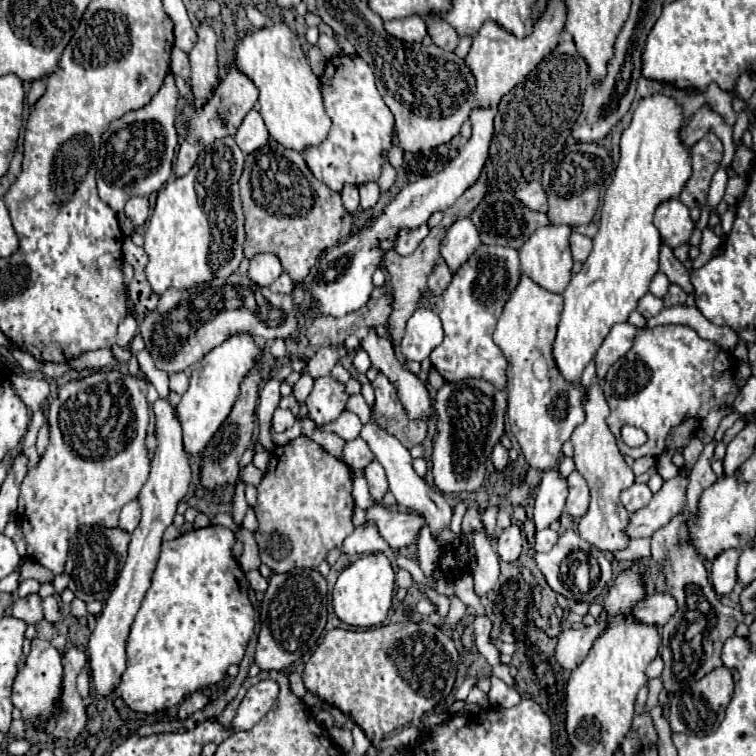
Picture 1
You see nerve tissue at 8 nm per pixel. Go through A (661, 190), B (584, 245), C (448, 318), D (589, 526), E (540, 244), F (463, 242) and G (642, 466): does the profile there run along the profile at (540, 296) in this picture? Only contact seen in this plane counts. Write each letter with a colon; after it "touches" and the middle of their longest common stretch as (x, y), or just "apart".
A: touches (551, 347)
B: apart
C: touches (499, 318)
D: touches (583, 411)
E: touches (539, 284)
F: apart
G: apart

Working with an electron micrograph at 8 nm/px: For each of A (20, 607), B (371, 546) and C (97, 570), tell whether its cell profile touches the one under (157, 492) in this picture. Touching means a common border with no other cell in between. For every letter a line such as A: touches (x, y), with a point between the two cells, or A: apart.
A: apart
B: apart
C: touches (121, 568)

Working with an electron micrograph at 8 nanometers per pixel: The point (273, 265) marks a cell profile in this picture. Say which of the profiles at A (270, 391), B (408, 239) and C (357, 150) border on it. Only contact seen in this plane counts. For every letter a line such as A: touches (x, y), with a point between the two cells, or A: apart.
A: apart
B: apart
C: apart

